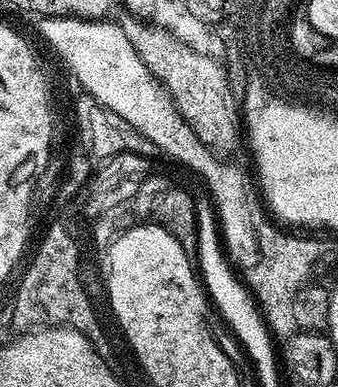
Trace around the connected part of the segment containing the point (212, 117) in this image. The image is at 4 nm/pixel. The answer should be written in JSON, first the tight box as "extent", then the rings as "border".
{"extent":[119,16,243,155],"border":[[[137,16],[125,17],[129,18],[120,19],[119,24],[127,40],[131,40],[131,46],[139,52],[139,58],[147,64],[149,71],[165,83],[165,89],[172,95],[177,110],[187,120],[195,136],[199,136],[199,140],[203,140],[203,144],[218,155],[232,155],[229,153],[236,148],[237,141],[240,138],[242,141],[243,122],[239,117],[239,98],[237,102],[229,87],[229,78],[221,68],[223,66],[216,60],[193,52],[163,27],[150,24]]]}

